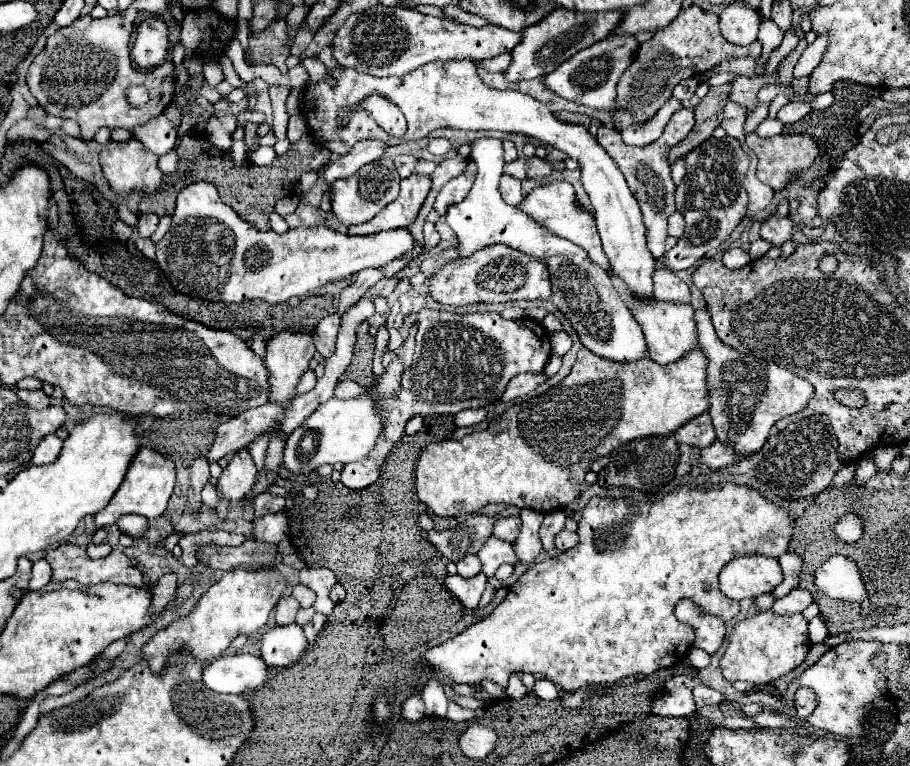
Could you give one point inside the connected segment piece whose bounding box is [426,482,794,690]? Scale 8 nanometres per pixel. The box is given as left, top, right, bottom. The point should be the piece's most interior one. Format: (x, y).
(603, 610)

